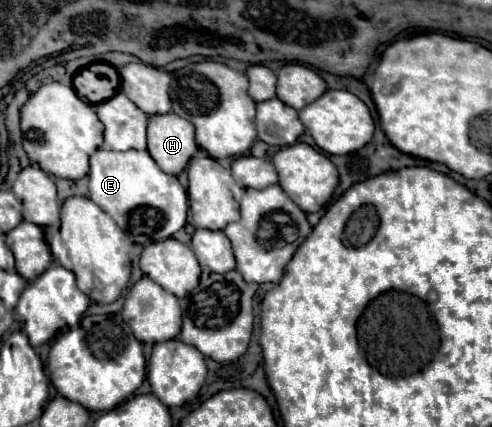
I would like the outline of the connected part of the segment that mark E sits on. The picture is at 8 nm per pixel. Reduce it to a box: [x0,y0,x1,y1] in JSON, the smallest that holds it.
[89,148,189,246]

